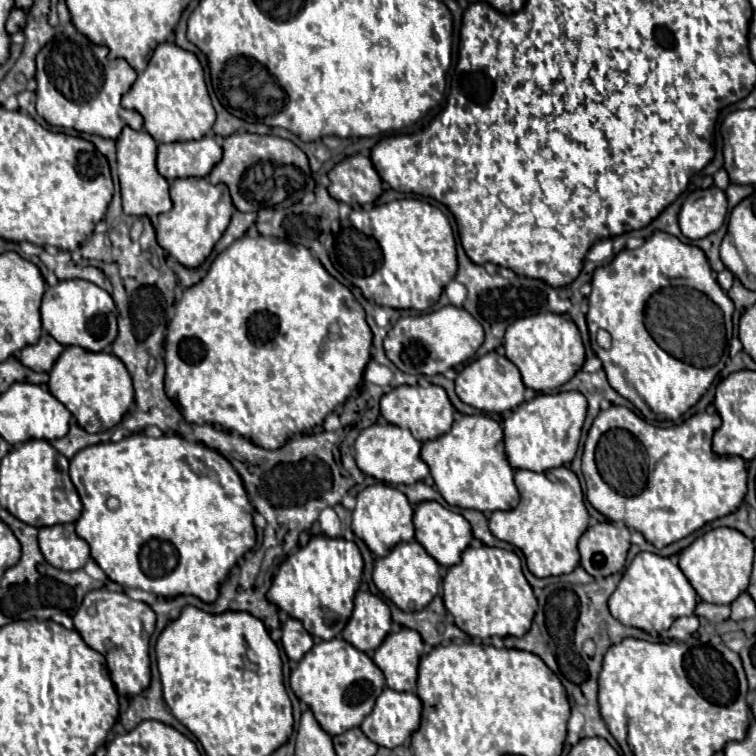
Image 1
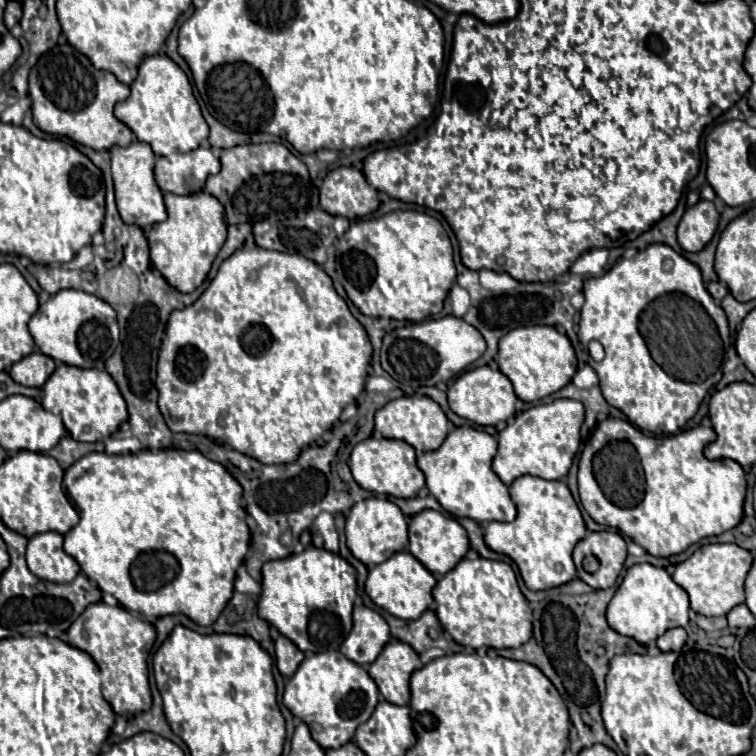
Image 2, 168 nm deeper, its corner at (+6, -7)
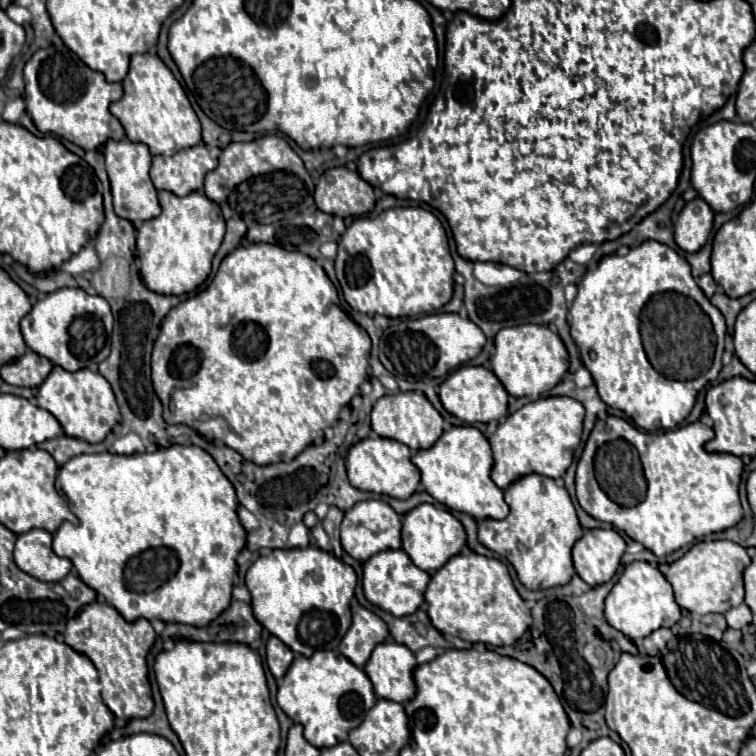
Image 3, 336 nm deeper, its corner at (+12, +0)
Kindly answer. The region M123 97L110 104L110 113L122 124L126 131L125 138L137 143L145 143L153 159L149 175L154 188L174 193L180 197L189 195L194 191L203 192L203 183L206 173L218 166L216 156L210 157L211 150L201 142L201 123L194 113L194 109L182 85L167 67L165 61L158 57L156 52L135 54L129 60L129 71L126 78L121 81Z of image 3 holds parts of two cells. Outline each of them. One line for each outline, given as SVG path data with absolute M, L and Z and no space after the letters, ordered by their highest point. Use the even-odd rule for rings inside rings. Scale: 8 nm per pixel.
M156 52L135 54L129 60L129 71L121 81L123 97L110 104L110 113L122 124L125 138L145 143L152 156L177 153L200 144L201 123L182 85Z
M200 142L200 144L193 145L192 147L180 149L177 153L169 154L169 156L153 156L149 175L154 188L170 191L180 197L189 195L194 191L203 192L206 173L218 166L216 156L210 157L208 153L211 153L211 150L203 142Z

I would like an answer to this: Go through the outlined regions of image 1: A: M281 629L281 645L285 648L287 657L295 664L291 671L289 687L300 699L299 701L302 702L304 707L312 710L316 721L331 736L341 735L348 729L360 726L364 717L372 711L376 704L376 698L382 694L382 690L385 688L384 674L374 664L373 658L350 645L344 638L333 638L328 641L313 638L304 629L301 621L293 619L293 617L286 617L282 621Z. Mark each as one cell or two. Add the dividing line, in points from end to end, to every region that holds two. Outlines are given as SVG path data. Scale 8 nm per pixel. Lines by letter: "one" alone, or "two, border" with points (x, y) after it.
A: two, border (316, 639), (299, 660), (294, 663)

